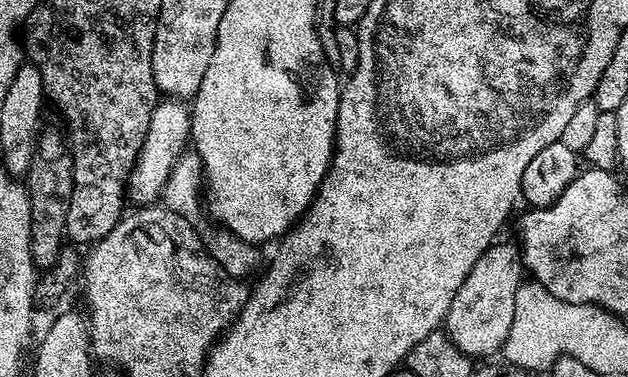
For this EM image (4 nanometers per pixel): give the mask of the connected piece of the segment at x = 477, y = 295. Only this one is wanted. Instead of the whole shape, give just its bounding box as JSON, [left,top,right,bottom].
[446,244,522,359]

